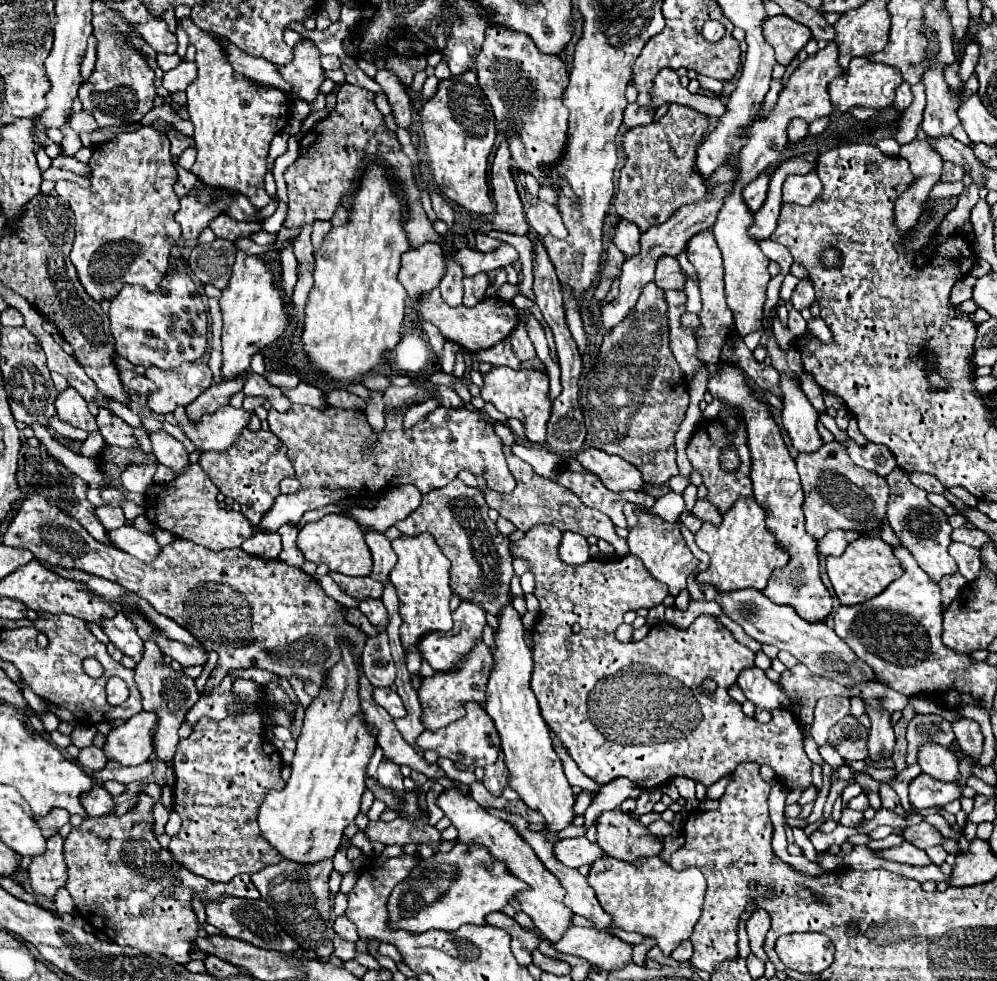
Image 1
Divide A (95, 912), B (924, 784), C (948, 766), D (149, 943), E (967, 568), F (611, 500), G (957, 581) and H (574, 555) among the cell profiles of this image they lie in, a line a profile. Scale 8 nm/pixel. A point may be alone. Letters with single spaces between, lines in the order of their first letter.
A D
B
C
E
F
G
H

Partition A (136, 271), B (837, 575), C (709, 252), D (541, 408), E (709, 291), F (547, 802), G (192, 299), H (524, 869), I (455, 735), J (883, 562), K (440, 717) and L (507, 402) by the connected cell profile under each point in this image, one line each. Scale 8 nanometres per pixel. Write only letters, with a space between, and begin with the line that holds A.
A
B J
C E
D L
F
G
H
I
K

